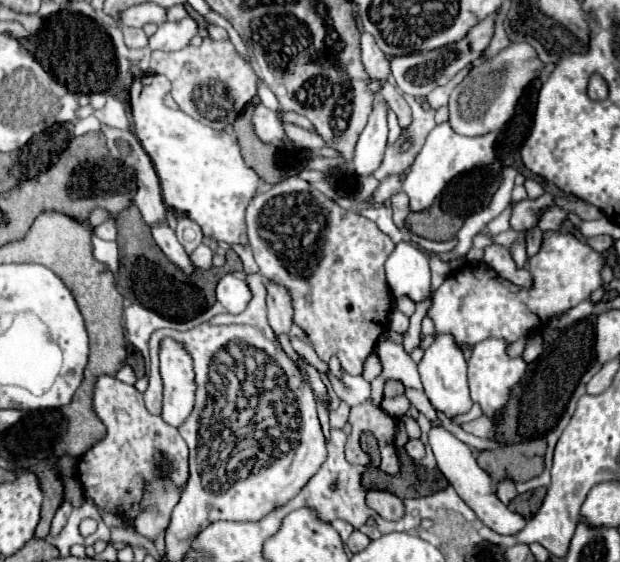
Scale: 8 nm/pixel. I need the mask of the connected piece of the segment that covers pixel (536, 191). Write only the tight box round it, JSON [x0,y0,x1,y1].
[524,178,544,199]

